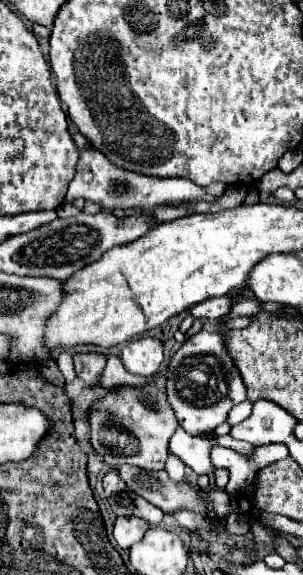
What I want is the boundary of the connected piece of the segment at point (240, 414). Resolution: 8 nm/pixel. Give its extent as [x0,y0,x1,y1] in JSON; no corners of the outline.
[227,400,253,426]

